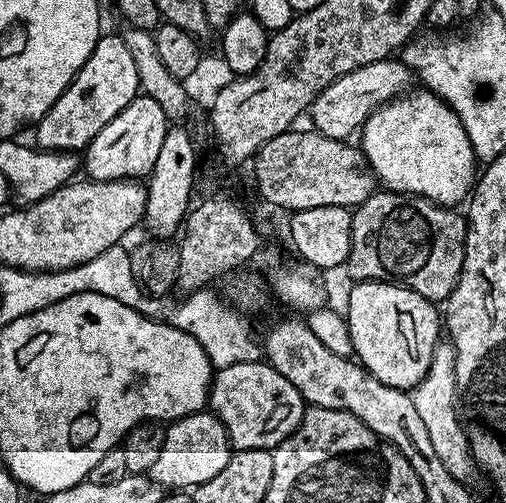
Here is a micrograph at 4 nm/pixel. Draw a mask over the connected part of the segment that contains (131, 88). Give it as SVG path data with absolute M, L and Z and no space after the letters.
M117 34L102 35L77 77L67 90L63 90L55 106L51 106L51 110L47 110L47 114L36 124L36 147L46 152L70 153L85 149L91 138L95 138L95 134L99 134L99 130L103 130L103 126L107 126L107 122L111 122L111 118L115 118L115 114L119 114L119 110L123 110L123 106L130 104L138 94L135 58L131 58L127 42L123 42Z

